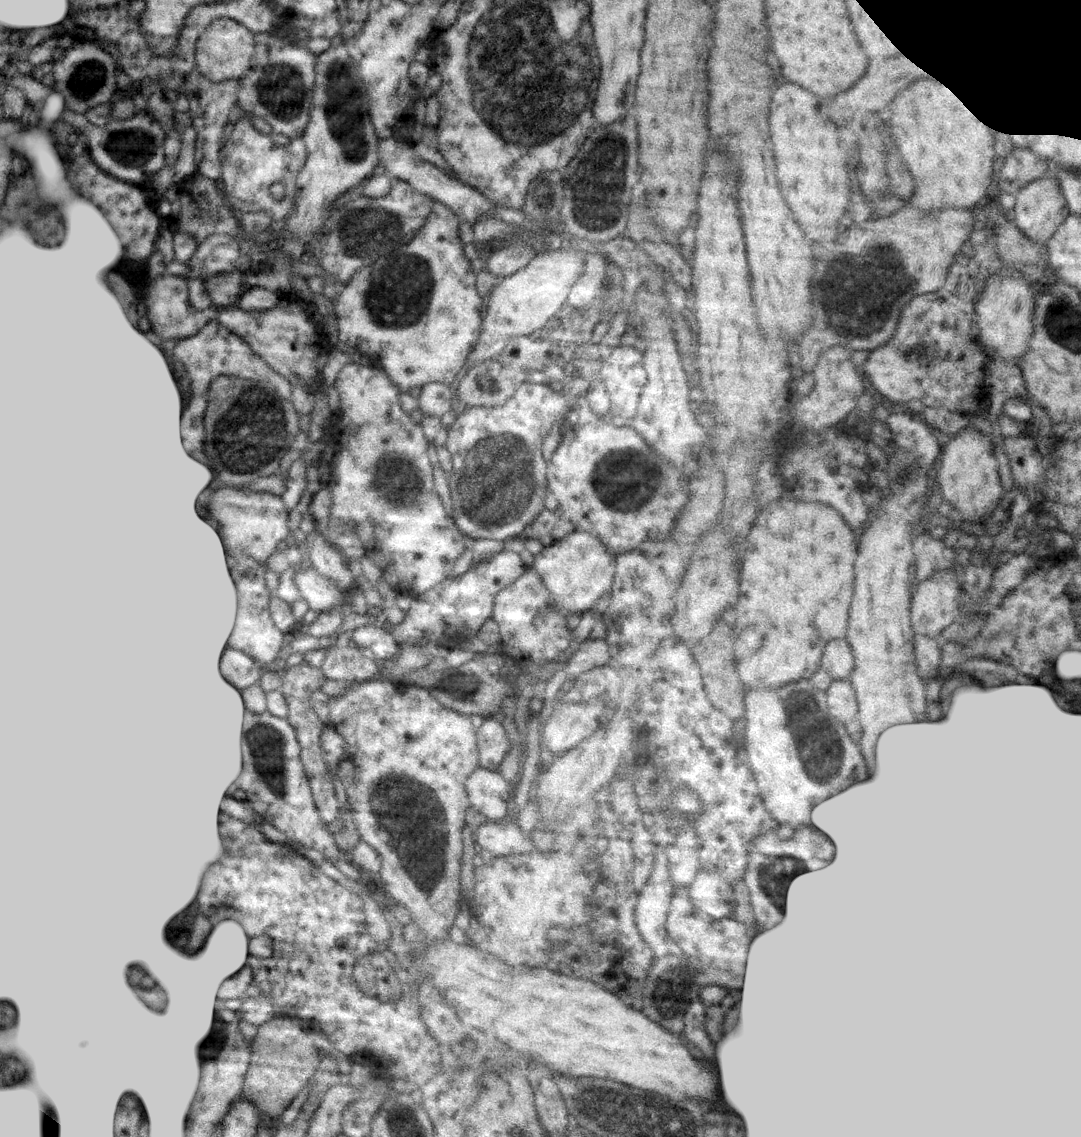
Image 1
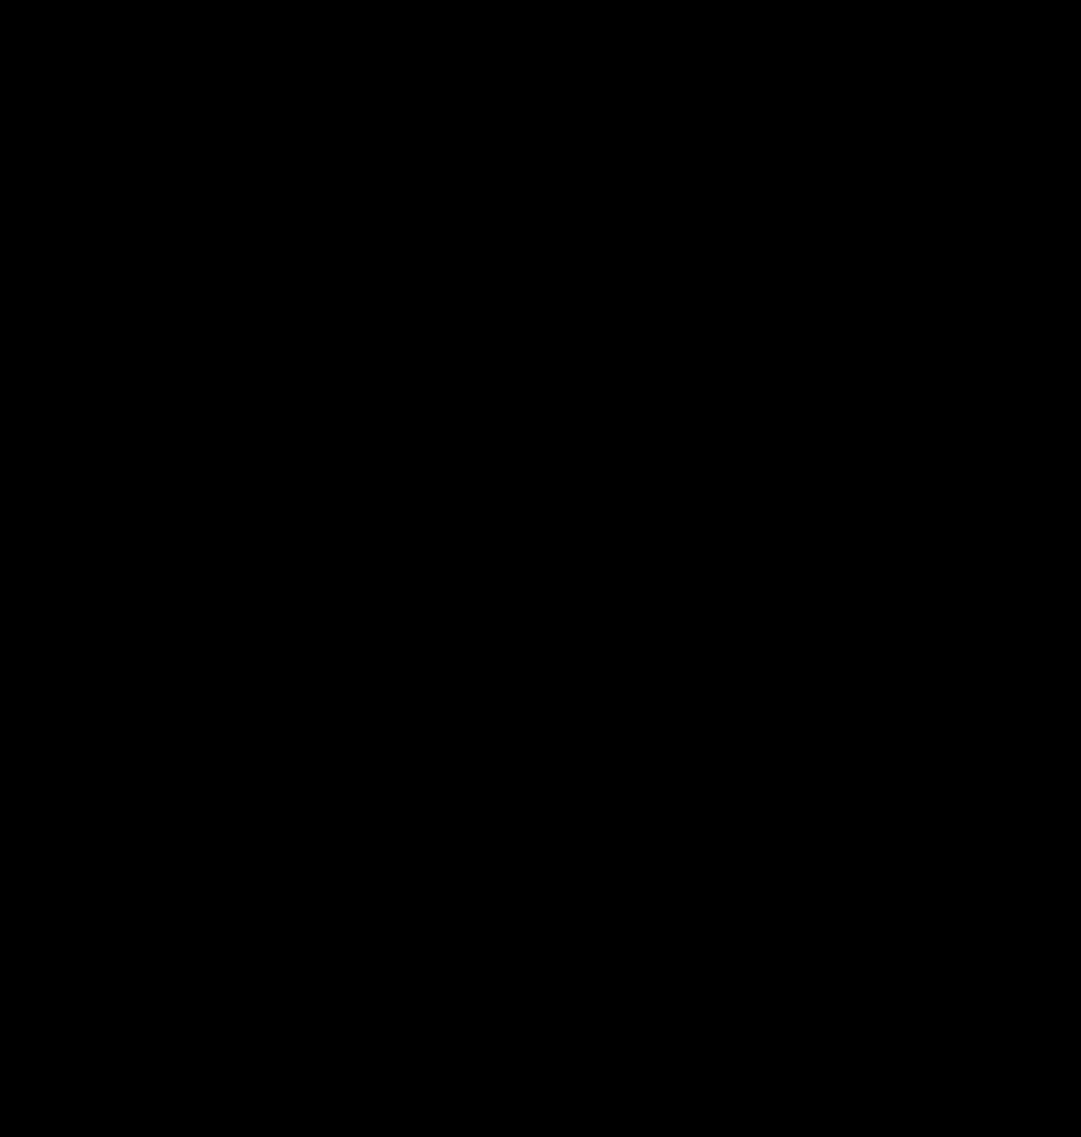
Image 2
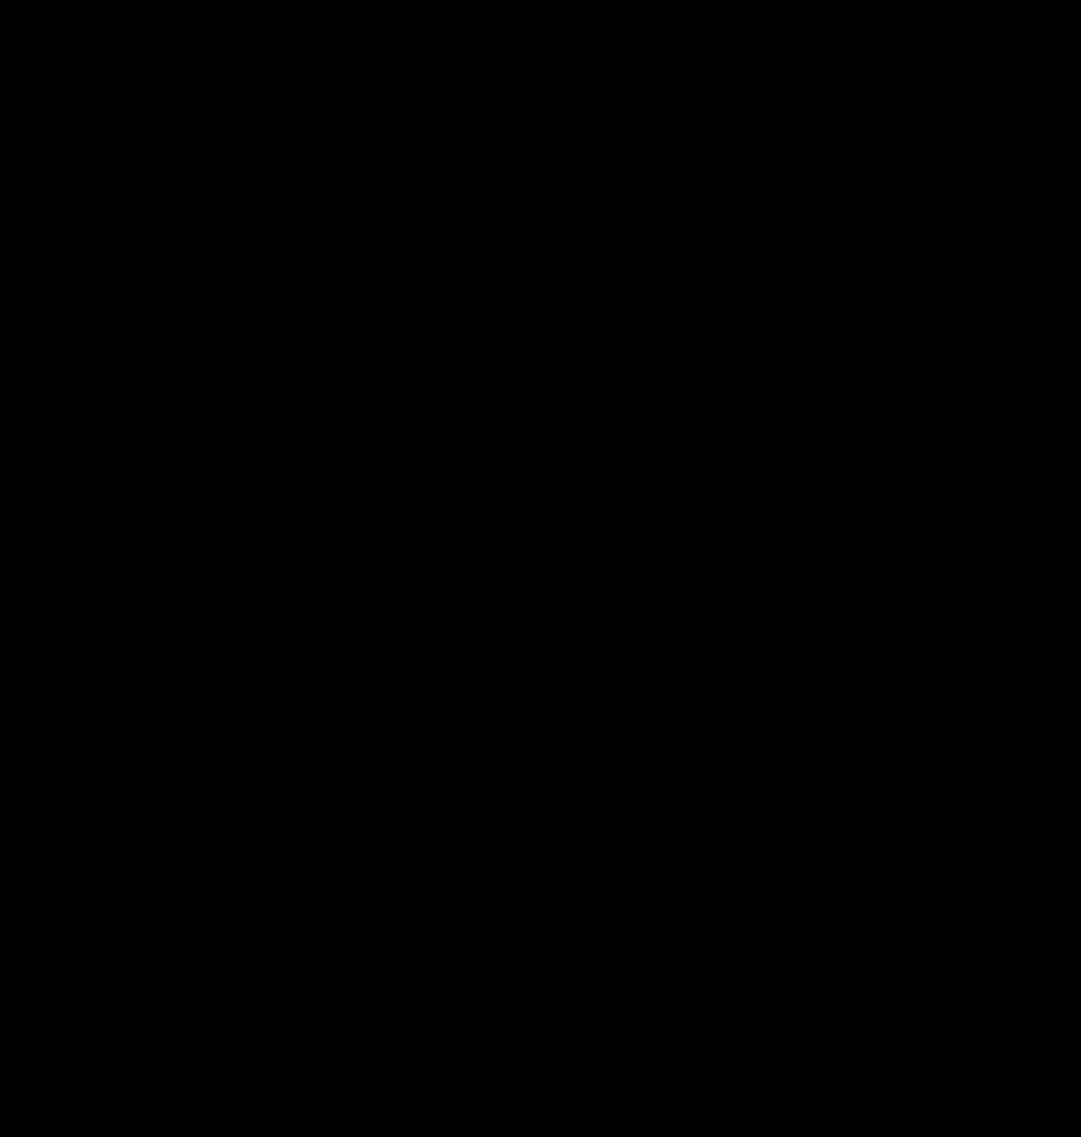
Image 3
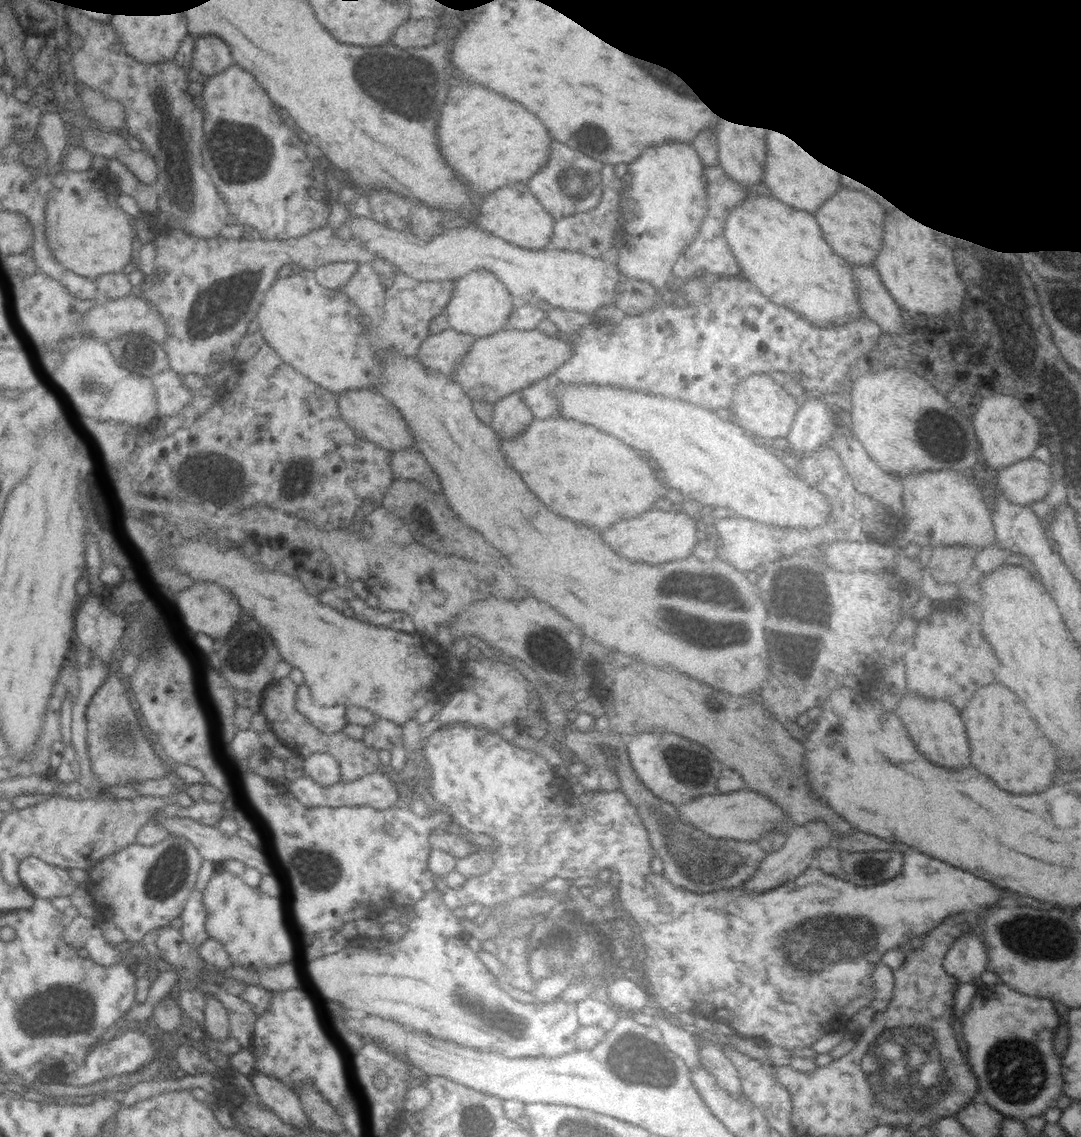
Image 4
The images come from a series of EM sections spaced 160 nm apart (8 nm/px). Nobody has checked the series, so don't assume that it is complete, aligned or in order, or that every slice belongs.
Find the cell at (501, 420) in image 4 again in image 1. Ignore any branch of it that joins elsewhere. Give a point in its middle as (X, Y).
(839, 660)

